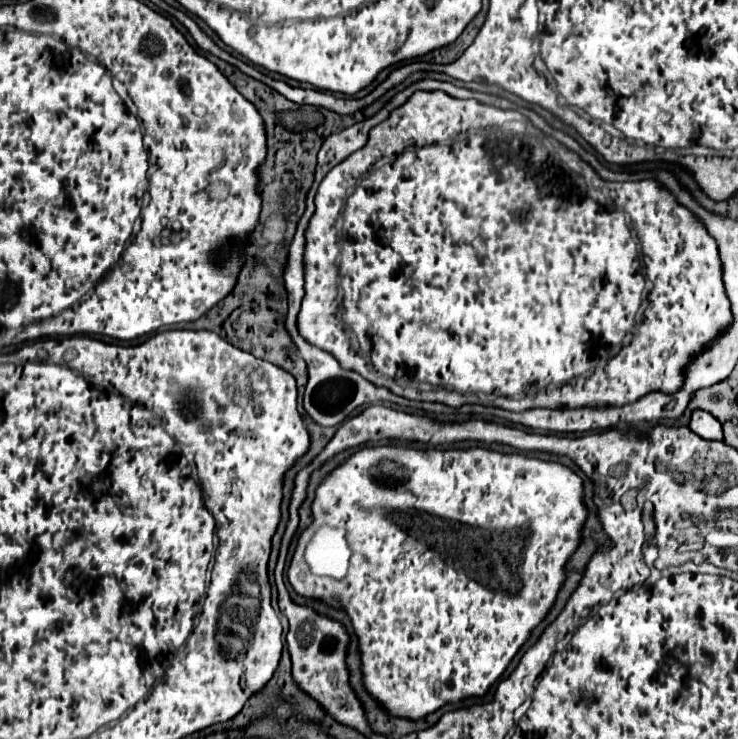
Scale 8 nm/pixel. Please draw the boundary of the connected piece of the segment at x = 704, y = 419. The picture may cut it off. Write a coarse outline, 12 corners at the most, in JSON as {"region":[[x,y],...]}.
{"region":[[693,410],[689,428],[705,440],[721,440],[721,424],[705,410]]}

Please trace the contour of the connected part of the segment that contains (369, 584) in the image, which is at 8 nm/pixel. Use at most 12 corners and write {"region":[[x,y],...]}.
{"region":[[362,447],[287,578],[413,722],[483,698],[565,584],[571,468]]}

